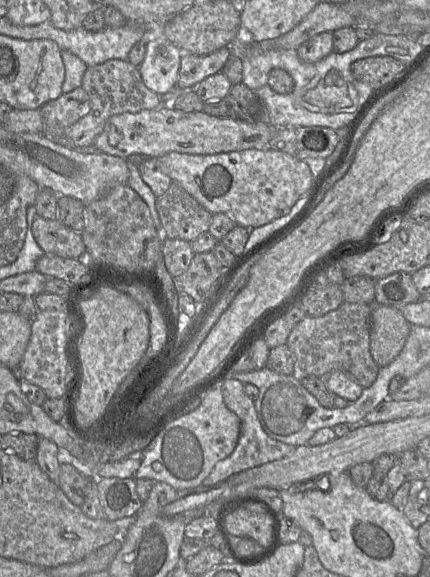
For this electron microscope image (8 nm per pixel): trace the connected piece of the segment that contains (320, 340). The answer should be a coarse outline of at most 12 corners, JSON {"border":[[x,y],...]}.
{"border":[[372,307],[306,316],[286,345],[299,378],[343,371],[363,388],[380,367]]}

